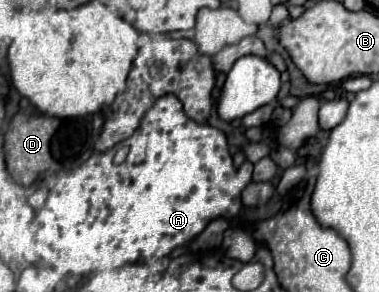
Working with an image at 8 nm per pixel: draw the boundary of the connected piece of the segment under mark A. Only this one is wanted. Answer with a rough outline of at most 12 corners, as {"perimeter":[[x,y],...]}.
{"perimeter":[[160,97],[50,189],[62,275],[162,259],[232,219],[253,164]]}

